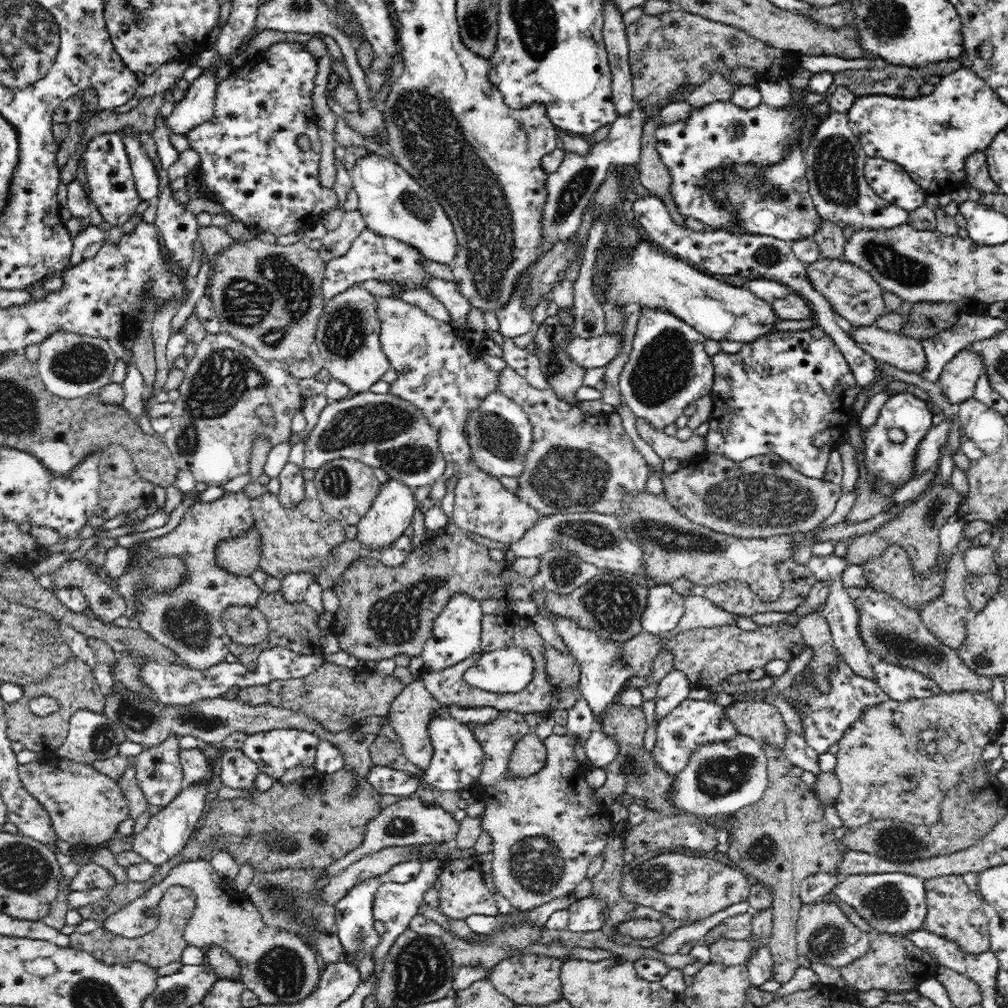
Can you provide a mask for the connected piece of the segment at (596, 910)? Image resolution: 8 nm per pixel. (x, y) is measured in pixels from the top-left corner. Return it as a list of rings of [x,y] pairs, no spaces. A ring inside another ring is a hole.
[[[593,896],[574,901],[568,908],[567,929],[574,933],[586,933],[601,930],[606,915],[605,904]]]

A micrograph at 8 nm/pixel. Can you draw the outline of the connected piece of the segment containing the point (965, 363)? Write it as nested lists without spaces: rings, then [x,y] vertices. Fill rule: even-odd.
[[[968,349],[959,353],[944,366],[938,378],[944,395],[954,407],[974,397],[978,378],[983,374],[984,363],[980,355]]]

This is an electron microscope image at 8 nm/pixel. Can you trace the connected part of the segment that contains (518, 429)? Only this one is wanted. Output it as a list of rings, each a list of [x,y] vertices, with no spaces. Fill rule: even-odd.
[[[500,392],[490,393],[472,412],[468,412],[464,434],[468,437],[468,463],[472,463],[472,466],[495,477],[514,478],[524,472],[523,459],[532,444],[532,423],[516,401],[508,399]]]

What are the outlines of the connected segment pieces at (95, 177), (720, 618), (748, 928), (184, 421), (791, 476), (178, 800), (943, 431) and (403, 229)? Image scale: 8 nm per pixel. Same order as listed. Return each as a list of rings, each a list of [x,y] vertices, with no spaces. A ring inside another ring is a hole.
[[[115,132],[94,136],[88,142],[83,160],[90,185],[91,202],[98,207],[104,221],[110,222],[113,226],[122,226],[130,219],[136,206],[143,201],[135,188],[127,146],[124,145],[123,138]]]
[[[689,595],[685,597],[685,614],[676,628],[660,636],[661,640],[666,644],[670,638],[677,636],[680,632],[696,628],[734,626],[736,620],[738,620],[738,616],[715,606],[705,597]]]
[[[750,910],[748,913],[736,914],[725,918],[711,928],[702,938],[703,944],[709,946],[712,942],[720,938],[729,938],[730,940],[747,940],[752,935],[753,915]]]
[[[226,332],[207,333],[198,342],[196,353],[188,359],[183,373],[184,379],[178,388],[180,397],[173,402],[173,410],[169,414],[172,428],[169,428],[163,437],[179,470],[190,471],[197,482],[222,487],[228,480],[248,473],[252,440],[257,433],[259,436],[266,436],[272,446],[289,440],[292,418],[301,410],[304,398],[298,383],[300,379],[290,374],[287,362],[267,361],[258,356],[254,349]],[[260,406],[268,406],[269,410],[272,410],[272,426],[263,424],[262,418],[258,415]]]
[[[712,452],[702,453],[700,454],[700,458],[696,458],[694,456],[693,459],[694,462],[696,462],[696,466],[698,466],[698,470],[680,470],[680,472],[673,472],[662,476],[664,490],[663,496],[666,496],[671,505],[678,509],[680,514],[683,514],[686,518],[688,518],[688,520],[691,520],[696,524],[700,524],[700,526],[709,528],[714,532],[719,532],[720,534],[726,534],[728,536],[736,536],[738,538],[746,538],[750,540],[768,538],[782,534],[794,534],[795,532],[806,533],[808,531],[814,530],[814,528],[816,528],[820,522],[826,520],[826,518],[828,518],[828,516],[834,512],[836,501],[843,494],[841,485],[826,481],[825,479],[820,480],[816,478],[810,478],[809,476],[804,476],[804,474],[792,468],[792,465],[786,462],[786,460],[774,454],[760,455],[742,461],[734,461],[728,460],[726,456],[720,456],[719,453]]]
[[[208,783],[185,785],[172,802],[163,807],[159,813],[152,815],[146,827],[134,835],[132,851],[136,851],[144,857],[144,860],[155,864],[157,868],[160,864],[168,862],[187,845],[192,832],[195,832],[196,824],[206,808],[206,794],[208,794]]]
[[[944,420],[938,425],[933,425],[920,441],[915,456],[915,478],[919,478],[930,470],[933,465],[939,463],[940,449],[945,444],[949,434],[950,423]]]
[[[371,153],[357,160],[349,176],[359,198],[358,211],[370,230],[416,248],[426,260],[454,265],[458,256],[458,240],[450,217],[444,212],[443,205],[424,191],[404,168]]]

